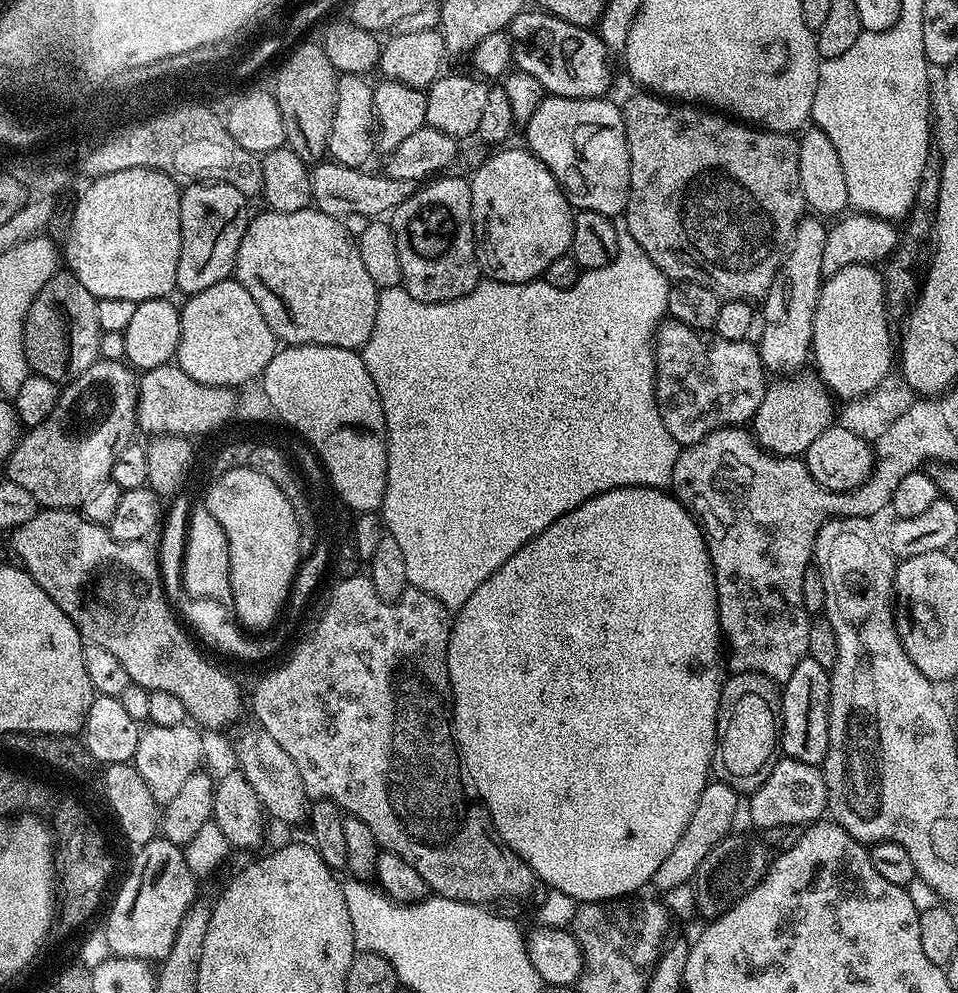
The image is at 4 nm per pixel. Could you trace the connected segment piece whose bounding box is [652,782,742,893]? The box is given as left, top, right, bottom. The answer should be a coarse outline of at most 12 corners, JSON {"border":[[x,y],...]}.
{"border":[[710,782],[678,846],[654,870],[661,893],[695,881],[733,831],[742,796]]}

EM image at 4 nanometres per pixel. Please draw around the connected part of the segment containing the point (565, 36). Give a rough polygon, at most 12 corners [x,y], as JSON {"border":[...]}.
{"border":[[543,10],[509,22],[513,65],[545,93],[594,100],[610,50]]}

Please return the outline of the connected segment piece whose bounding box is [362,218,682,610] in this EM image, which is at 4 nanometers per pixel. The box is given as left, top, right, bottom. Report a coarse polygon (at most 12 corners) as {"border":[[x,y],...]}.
{"border":[[667,274],[380,289],[380,516],[459,610],[671,485]]}

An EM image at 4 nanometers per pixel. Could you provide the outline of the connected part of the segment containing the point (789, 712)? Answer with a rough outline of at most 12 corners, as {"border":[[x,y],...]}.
{"border":[[805,656],[782,685],[779,747],[823,765],[829,669]]}

